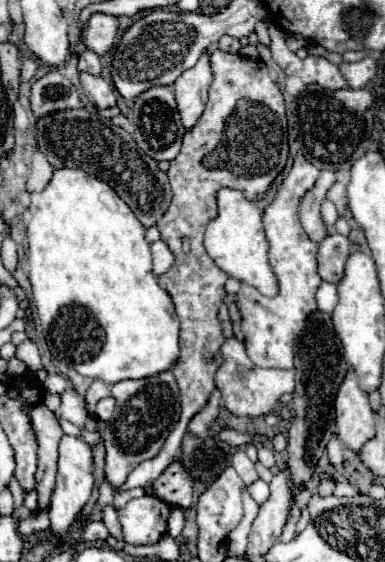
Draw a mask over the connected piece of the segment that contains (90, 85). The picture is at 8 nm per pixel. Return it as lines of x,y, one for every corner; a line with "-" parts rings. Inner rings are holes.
81,73
81,87
95,109
109,109
117,105
115,89
103,77

